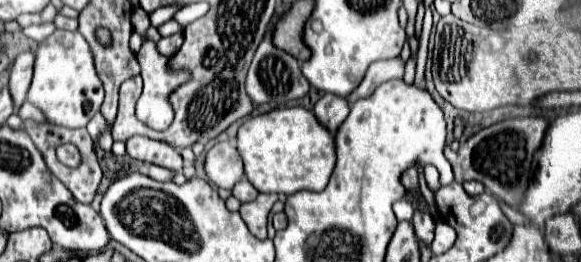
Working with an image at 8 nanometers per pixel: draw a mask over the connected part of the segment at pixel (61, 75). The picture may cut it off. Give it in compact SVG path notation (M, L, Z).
M55 30L37 46L35 72L27 100L41 108L49 122L67 128L83 128L103 102L103 84L95 72L93 52L87 40L75 30Z

